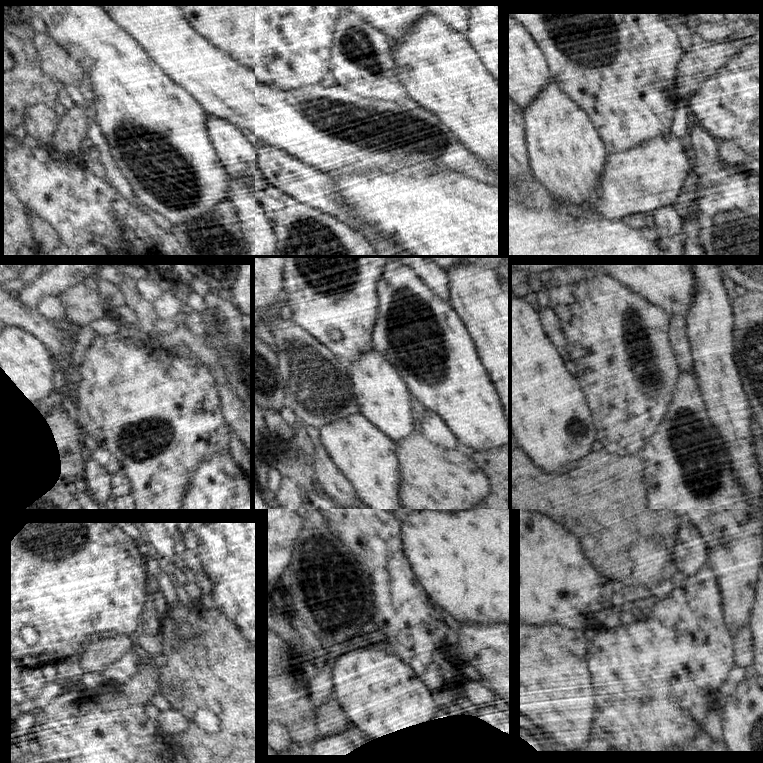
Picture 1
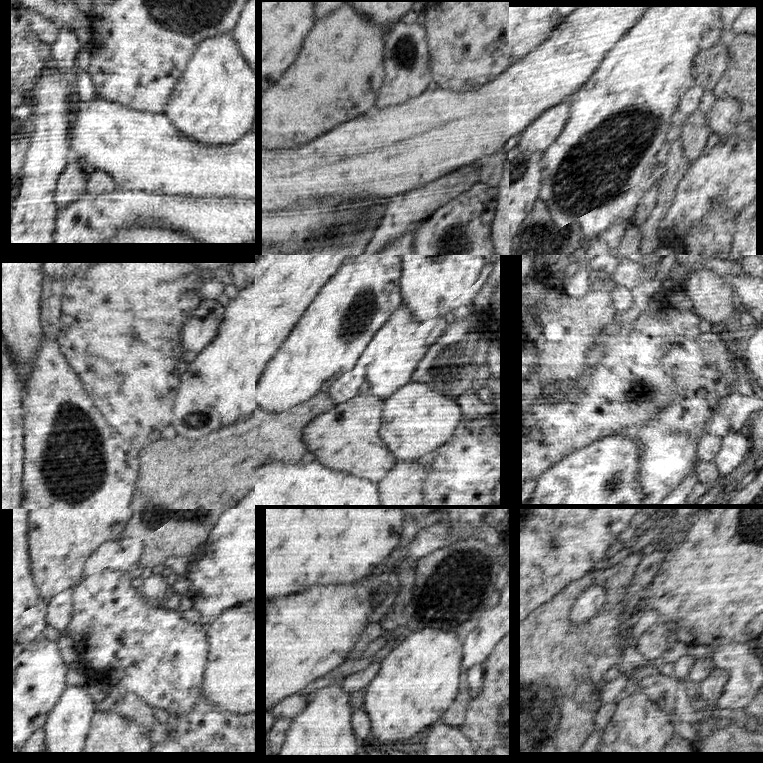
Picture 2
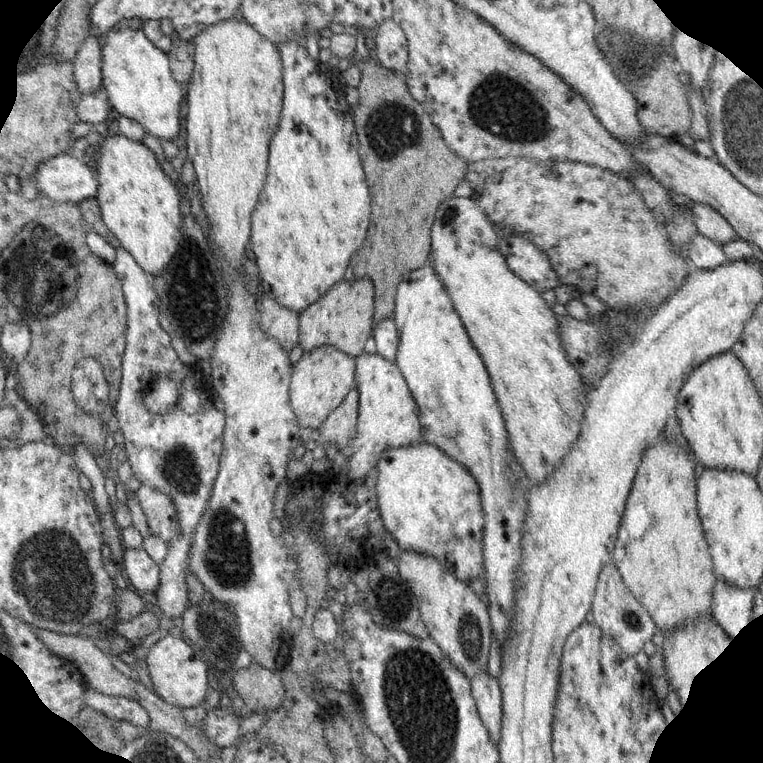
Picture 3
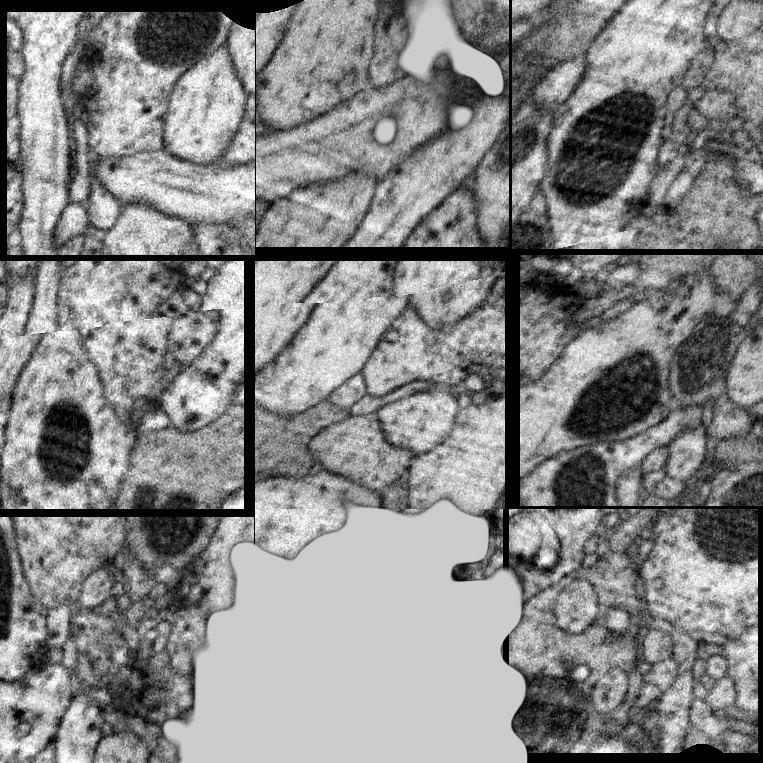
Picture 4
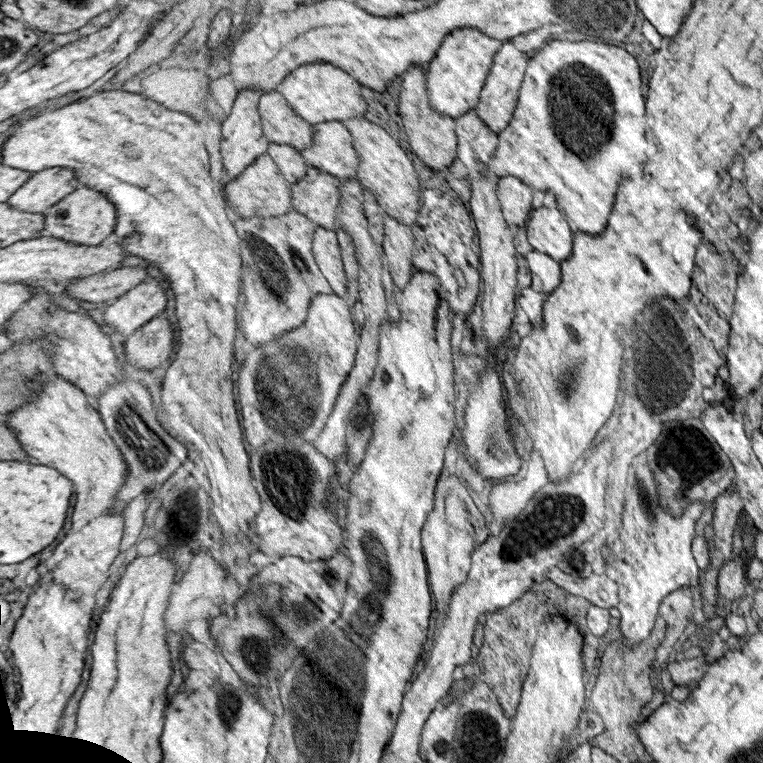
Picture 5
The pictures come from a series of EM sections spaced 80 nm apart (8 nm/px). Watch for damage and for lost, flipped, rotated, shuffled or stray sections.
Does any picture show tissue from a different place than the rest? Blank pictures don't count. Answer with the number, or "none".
5

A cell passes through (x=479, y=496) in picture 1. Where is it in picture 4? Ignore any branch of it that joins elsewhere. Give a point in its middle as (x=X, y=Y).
(x=354, y=448)

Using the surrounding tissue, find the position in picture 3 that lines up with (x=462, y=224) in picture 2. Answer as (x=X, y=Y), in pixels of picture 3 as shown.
(x=458, y=522)

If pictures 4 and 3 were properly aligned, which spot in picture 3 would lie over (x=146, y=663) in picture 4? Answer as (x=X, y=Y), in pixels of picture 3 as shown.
(x=308, y=15)

